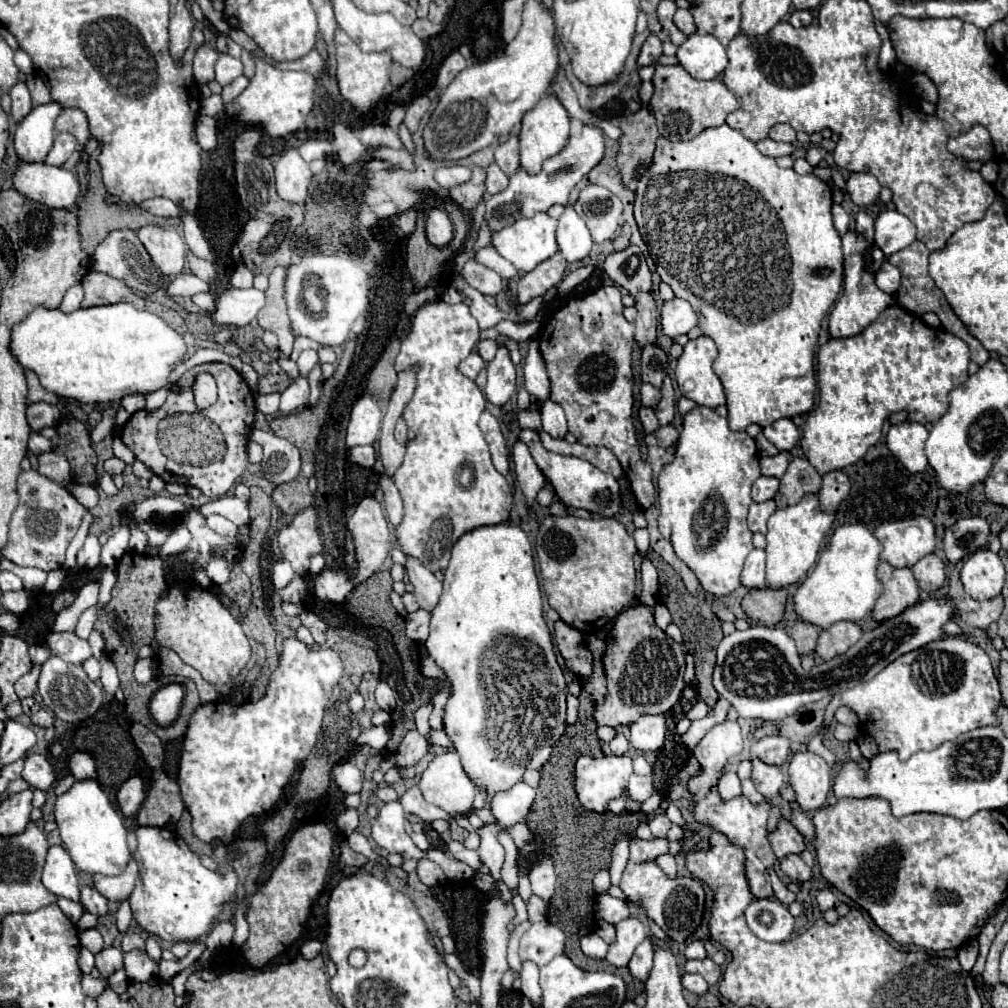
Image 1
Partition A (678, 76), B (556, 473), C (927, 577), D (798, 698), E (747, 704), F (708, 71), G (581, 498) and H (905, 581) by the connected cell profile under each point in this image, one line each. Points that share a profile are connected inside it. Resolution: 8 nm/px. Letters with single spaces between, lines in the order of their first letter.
A
B G
C
D E
F
H

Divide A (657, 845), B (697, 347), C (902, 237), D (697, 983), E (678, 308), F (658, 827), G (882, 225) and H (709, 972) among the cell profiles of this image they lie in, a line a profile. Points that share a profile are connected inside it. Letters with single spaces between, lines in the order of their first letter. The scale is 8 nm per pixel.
A
B
C G
D
E
F
H

